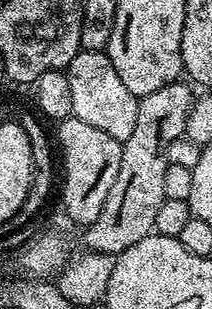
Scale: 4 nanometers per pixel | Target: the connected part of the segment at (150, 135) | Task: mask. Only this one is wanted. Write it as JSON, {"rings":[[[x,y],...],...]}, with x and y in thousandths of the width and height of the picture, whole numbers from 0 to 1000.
{"rings":[[[835,259],[660,320],[613,453],[575,463],[575,531],[557,531],[557,570],[538,570],[500,660],[481,660],[462,712],[392,735],[396,796],[420,812],[557,828],[722,754],[726,699],[745,699],[745,673],[764,673],[783,647],[778,566],[802,528],[792,482],[811,460],[868,447],[877,388],[915,327],[901,288],[910,282],[882,262]]]}

